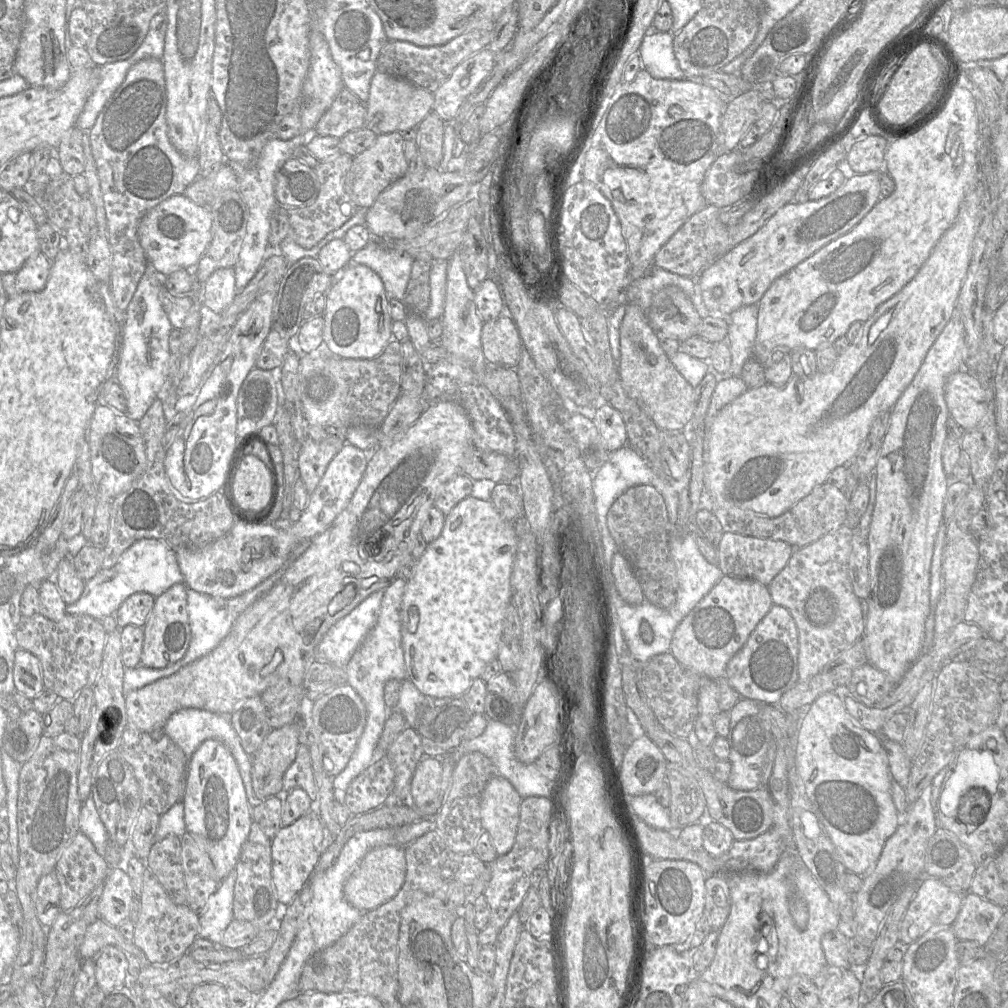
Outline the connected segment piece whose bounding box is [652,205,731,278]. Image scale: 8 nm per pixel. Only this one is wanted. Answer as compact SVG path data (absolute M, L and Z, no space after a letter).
M708 205L692 215L658 250L652 264L681 276L697 278L705 268L731 249L728 227L720 221L719 211L720 208Z

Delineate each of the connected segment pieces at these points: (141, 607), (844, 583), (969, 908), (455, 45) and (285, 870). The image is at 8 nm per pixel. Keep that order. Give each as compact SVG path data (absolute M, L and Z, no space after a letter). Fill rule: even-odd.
M136 592L126 598L115 613L118 628L126 625L143 627L154 606L155 598L147 592Z
M845 523L817 541L795 548L786 566L768 585L773 603L788 609L798 629L798 680L819 673L863 636L865 617L861 600L854 594L848 576L854 533L855 528Z
M967 892L951 928L958 940L975 941L984 948L996 931L1004 911L1005 908Z
M473 29L440 46L421 47L406 41L389 40L378 56L377 70L379 73L404 79L434 94L460 63L488 48L491 40L492 30L487 29Z
M313 810L279 830L271 844L272 877L279 903L290 905L303 888L310 885L310 876L327 846L328 833Z

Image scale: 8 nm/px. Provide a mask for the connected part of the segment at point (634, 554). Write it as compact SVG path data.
M651 485L628 488L610 507L607 526L618 550L631 563L645 599L665 610L673 608L677 599L678 578L669 549L669 518L662 495Z

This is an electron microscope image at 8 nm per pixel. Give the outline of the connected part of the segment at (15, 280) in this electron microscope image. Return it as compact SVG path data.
M39 250L17 272L2 274L7 296L42 291L49 279L51 267L52 262Z

